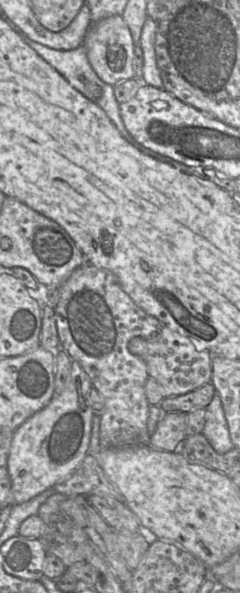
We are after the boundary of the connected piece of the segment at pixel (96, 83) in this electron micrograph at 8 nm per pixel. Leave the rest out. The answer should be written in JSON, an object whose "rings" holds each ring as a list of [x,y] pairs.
{"rings":[[[24,38],[25,42],[36,51],[49,65],[51,65],[75,90],[81,93],[85,98],[99,106],[111,120],[121,136],[130,144],[135,146],[135,142],[126,131],[119,112],[119,103],[114,96],[114,88],[103,82],[91,67],[86,53],[86,48],[80,46],[71,51],[60,51],[48,46],[42,45],[29,38]]]}

